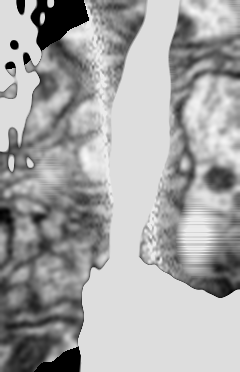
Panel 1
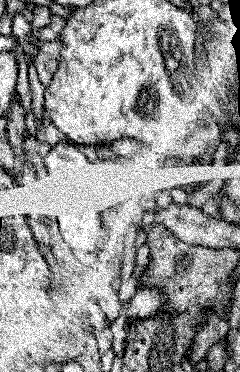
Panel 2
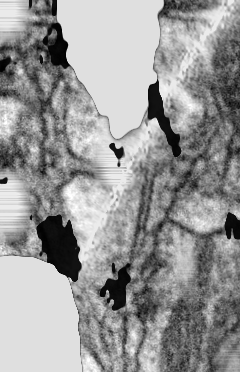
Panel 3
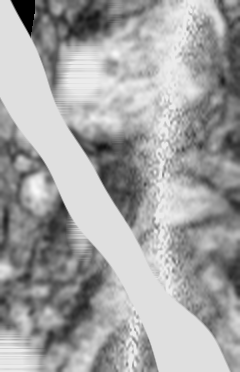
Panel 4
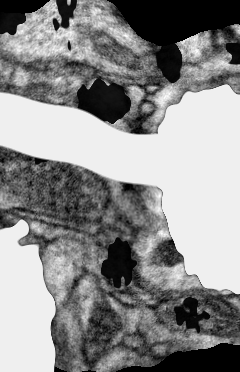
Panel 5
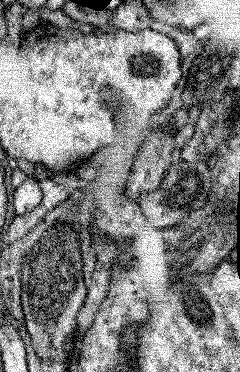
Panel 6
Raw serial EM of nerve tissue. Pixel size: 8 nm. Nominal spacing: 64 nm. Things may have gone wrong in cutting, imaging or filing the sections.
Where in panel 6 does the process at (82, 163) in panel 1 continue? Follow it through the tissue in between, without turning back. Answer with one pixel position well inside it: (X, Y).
(28, 195)

